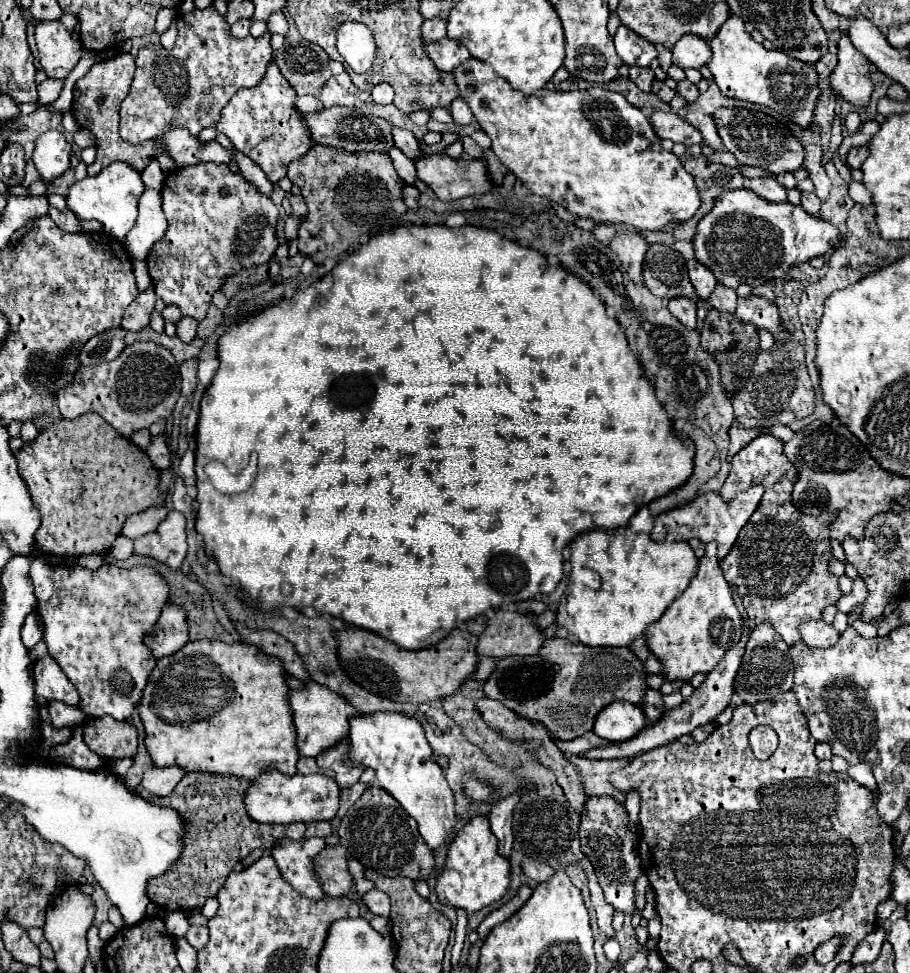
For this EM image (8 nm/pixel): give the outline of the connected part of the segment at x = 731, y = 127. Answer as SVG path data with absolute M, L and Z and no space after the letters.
M720 107L714 113L714 123L718 127L718 135L724 147L738 159L742 165L752 165L766 169L774 175L802 169L804 163L804 147L798 137L790 133L790 129L778 119L744 107Z

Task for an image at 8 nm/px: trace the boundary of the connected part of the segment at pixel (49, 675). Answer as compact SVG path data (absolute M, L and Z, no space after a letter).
M50 655L34 663L34 681L36 681L36 693L48 701L58 699L68 705L80 703L76 687L66 677L66 673L62 673L62 667L58 667L58 663Z

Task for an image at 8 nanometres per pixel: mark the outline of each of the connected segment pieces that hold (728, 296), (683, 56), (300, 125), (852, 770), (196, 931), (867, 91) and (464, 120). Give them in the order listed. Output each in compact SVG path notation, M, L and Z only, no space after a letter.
M716 285L716 289L712 291L710 295L710 305L720 309L720 311L728 311L728 313L734 313L736 311L736 291L734 289L728 289L724 285Z
M682 35L674 49L674 65L686 69L686 67L694 67L694 69L700 69L702 65L708 63L708 57L710 57L710 49L708 49L708 43L704 39L700 39L698 35Z
M270 61L260 85L252 89L240 89L222 109L222 117L216 123L216 131L224 133L234 143L236 151L248 155L254 163L258 163L272 183L280 181L286 175L290 161L302 157L314 145L310 131L306 129L306 119L296 109L294 101L296 91L282 77L276 61Z
M858 761L856 765L850 765L850 767L848 767L848 775L850 775L854 781L870 787L870 789L876 793L876 783L870 781L872 771L870 771L870 763L868 763L868 761Z
M190 927L186 933L186 939L194 949L204 949L204 945L208 943L208 929L206 927Z
M840 33L838 43L838 65L830 75L830 85L840 97L854 105L866 105L872 95L870 61L854 49L848 35Z
M456 97L450 103L448 111L450 111L450 115L452 115L452 119L454 119L456 125L462 125L464 127L464 125L470 125L472 123L472 111L468 109L468 105L460 97Z

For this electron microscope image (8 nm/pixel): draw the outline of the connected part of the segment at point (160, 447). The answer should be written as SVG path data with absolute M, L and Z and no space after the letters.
M158 435L158 437L152 439L152 443L150 443L150 447L146 449L146 453L148 453L152 465L154 465L158 471L170 469L170 451L168 451L168 445L164 443L164 437L162 437L162 435Z

